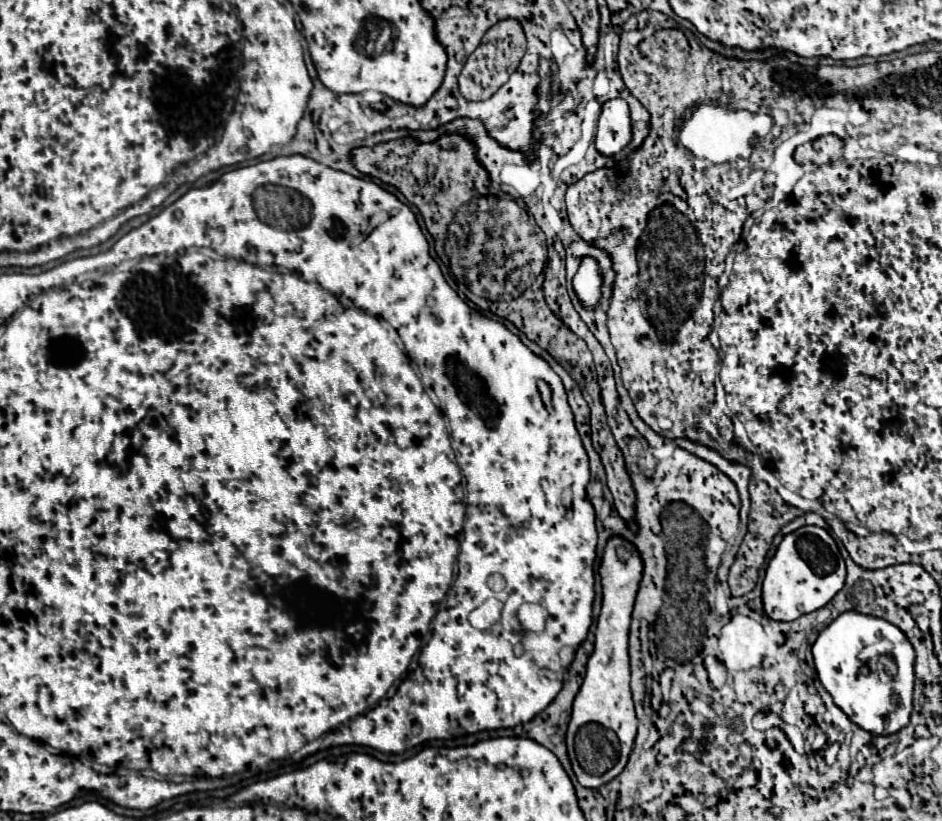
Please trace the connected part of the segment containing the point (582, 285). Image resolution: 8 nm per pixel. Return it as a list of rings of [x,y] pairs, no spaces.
[[[583,256],[577,274],[573,276],[573,290],[583,308],[587,310],[599,308],[599,300],[603,298],[601,286],[603,286],[603,274],[597,266],[597,260],[591,256]]]

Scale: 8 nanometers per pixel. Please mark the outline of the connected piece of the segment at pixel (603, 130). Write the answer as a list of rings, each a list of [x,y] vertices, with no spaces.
[[[613,98],[603,104],[599,118],[599,130],[595,138],[595,148],[601,156],[613,158],[633,140],[631,112],[623,98]]]

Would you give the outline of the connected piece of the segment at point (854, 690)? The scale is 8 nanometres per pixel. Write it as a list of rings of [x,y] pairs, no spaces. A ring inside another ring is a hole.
[[[843,612],[829,626],[825,626],[815,644],[813,644],[813,660],[815,670],[821,684],[833,696],[835,704],[863,730],[873,734],[895,734],[903,726],[909,724],[911,714],[911,698],[913,698],[913,662],[915,650],[905,636],[903,630],[895,628],[895,624],[887,620],[879,620],[879,616],[867,616],[861,612]],[[881,638],[887,638],[895,644],[895,658],[899,662],[899,672],[893,684],[881,682],[877,676],[861,676],[859,674],[859,650],[867,644],[873,644]]]

